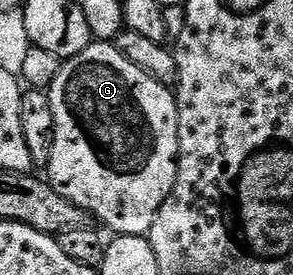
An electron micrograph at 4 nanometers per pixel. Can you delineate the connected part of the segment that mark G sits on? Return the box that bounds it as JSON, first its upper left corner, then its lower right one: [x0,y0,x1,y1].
[47,42,179,236]

